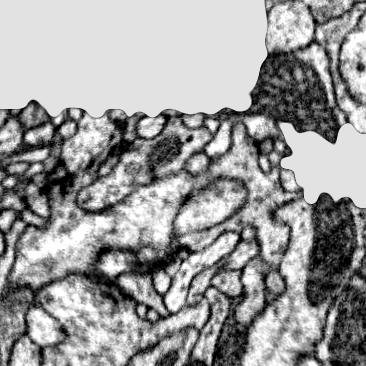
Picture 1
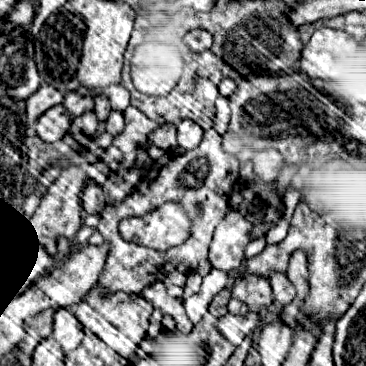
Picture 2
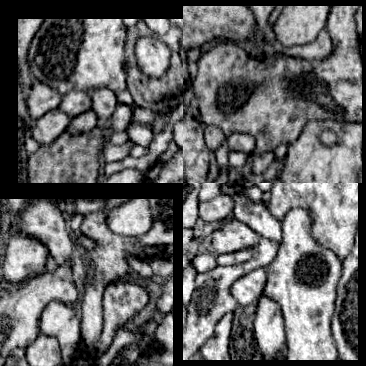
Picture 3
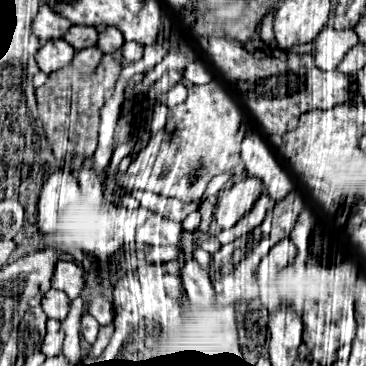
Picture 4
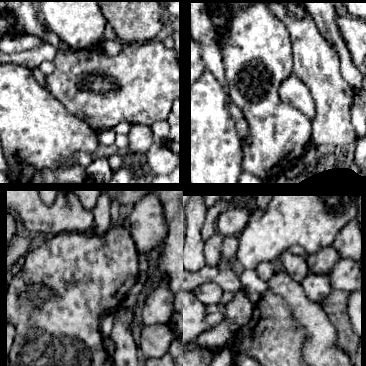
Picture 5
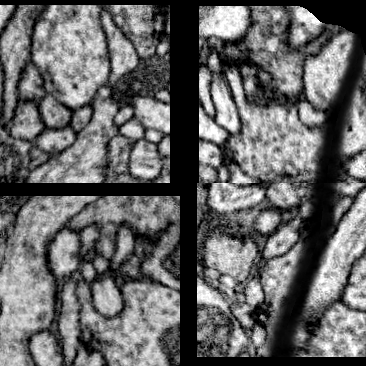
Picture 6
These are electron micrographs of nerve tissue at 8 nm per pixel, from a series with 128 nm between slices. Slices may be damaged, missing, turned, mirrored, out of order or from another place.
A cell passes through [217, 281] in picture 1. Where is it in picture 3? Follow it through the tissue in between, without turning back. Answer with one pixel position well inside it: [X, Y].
[235, 236]

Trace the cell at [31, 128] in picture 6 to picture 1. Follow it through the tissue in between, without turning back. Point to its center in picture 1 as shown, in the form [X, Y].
[6, 142]

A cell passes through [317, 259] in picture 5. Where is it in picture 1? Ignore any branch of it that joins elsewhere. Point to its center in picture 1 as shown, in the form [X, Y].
[33, 116]

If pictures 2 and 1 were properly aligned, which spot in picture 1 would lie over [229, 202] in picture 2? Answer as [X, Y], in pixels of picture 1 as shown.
[207, 185]

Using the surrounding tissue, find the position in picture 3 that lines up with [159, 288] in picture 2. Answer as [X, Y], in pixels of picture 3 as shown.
[143, 277]

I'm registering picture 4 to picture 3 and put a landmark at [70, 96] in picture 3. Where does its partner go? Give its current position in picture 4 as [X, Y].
[77, 33]

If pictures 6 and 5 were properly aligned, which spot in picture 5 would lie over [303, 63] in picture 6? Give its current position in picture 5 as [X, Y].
[110, 15]

